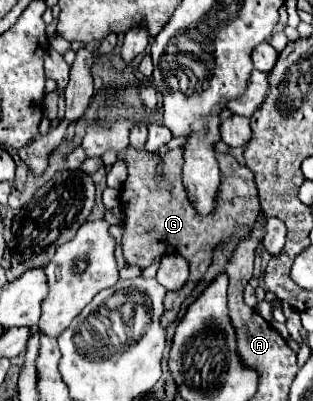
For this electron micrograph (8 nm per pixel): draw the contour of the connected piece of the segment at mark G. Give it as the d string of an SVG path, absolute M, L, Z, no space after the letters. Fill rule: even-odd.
M132 147L124 149L118 153L118 159L126 161L128 165L128 179L120 191L120 201L124 207L124 215L126 215L126 231L122 237L122 249L124 249L124 257L128 261L128 265L138 265L138 267L148 267L154 259L166 255L166 253L182 253L182 257L190 263L190 279L188 283L180 289L180 291L170 291L166 295L166 311L162 317L162 325L168 327L172 321L176 321L176 315L180 311L180 305L186 301L186 297L192 295L192 291L196 289L196 285L200 283L200 279L204 277L204 273L208 271L210 263L212 263L212 251L226 239L234 237L240 231L250 231L254 221L258 219L260 213L260 201L258 201L258 189L254 183L254 175L250 173L250 169L242 167L232 155L224 155L218 153L218 161L220 161L220 171L224 173L222 177L222 187L220 187L220 195L218 195L218 203L216 203L216 211L206 215L206 217L198 217L190 199L186 197L186 191L182 187L182 149L172 149L166 151L162 157L158 157L156 153L140 153L134 151ZM164 161L164 177L160 183L154 181L154 173L156 173L156 165Z

